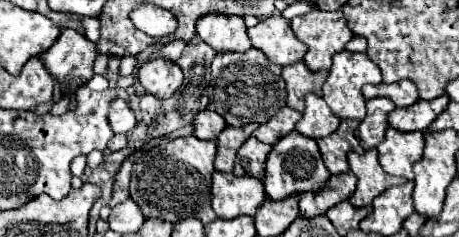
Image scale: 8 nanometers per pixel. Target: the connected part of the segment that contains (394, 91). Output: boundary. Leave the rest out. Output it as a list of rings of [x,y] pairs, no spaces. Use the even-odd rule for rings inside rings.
[[[401,80],[401,82],[395,82],[395,84],[365,84],[363,86],[363,96],[369,100],[369,98],[377,98],[377,96],[385,96],[385,98],[391,98],[395,102],[395,106],[411,106],[419,100],[419,92],[417,92],[417,86],[411,82],[411,80]]]

